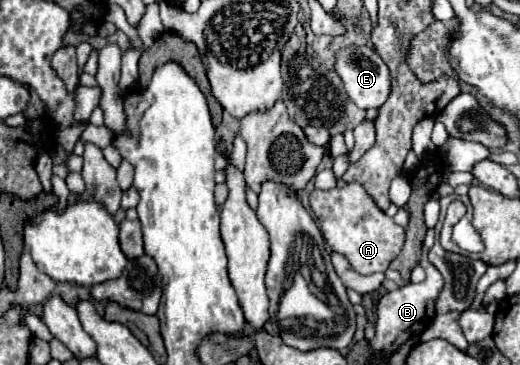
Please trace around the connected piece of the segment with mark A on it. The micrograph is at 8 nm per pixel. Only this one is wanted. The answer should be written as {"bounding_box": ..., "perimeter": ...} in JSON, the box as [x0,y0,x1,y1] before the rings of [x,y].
{"bounding_box":[310,184,404,274],"perimeter":[[[344,184],[332,190],[314,190],[310,194],[314,218],[326,238],[326,244],[348,258],[352,268],[360,274],[384,272],[404,246],[404,228],[386,216],[372,196],[360,184]]]}

